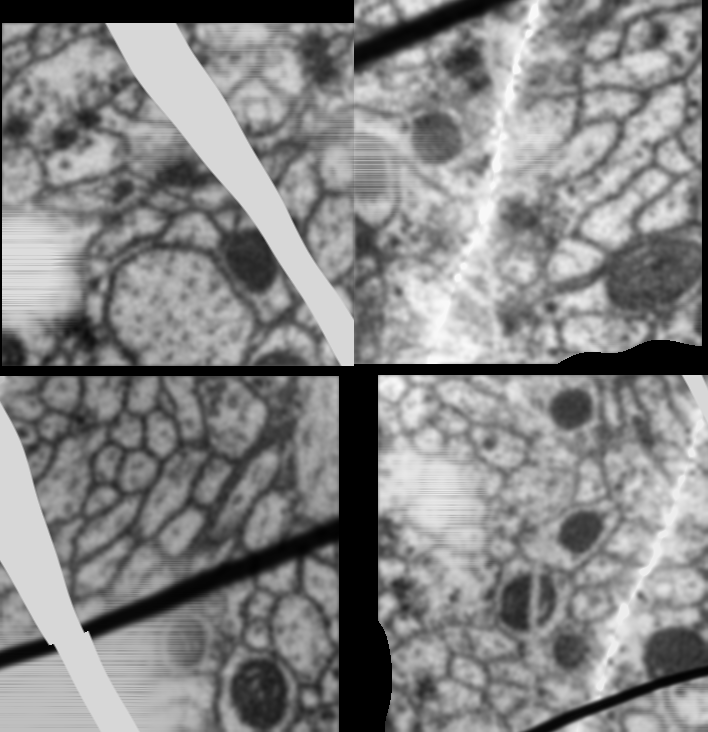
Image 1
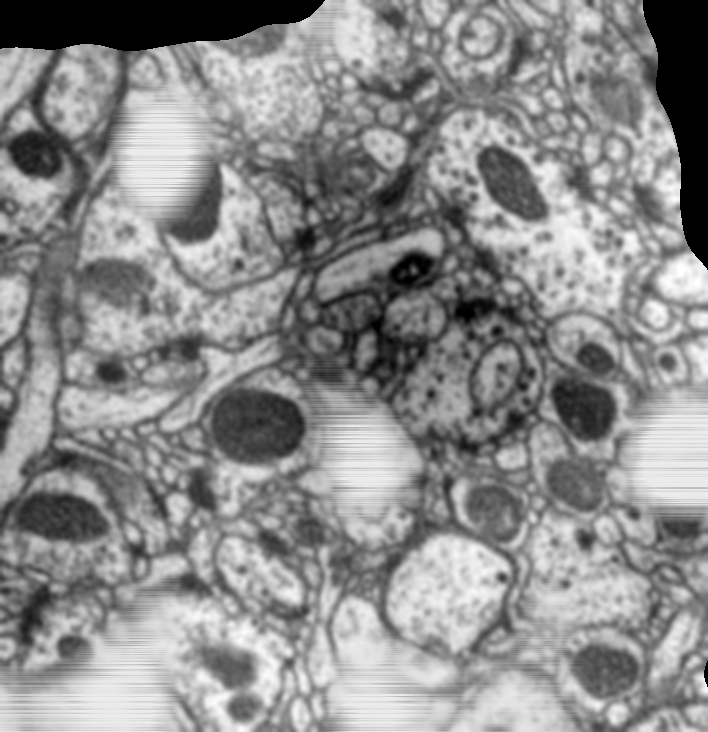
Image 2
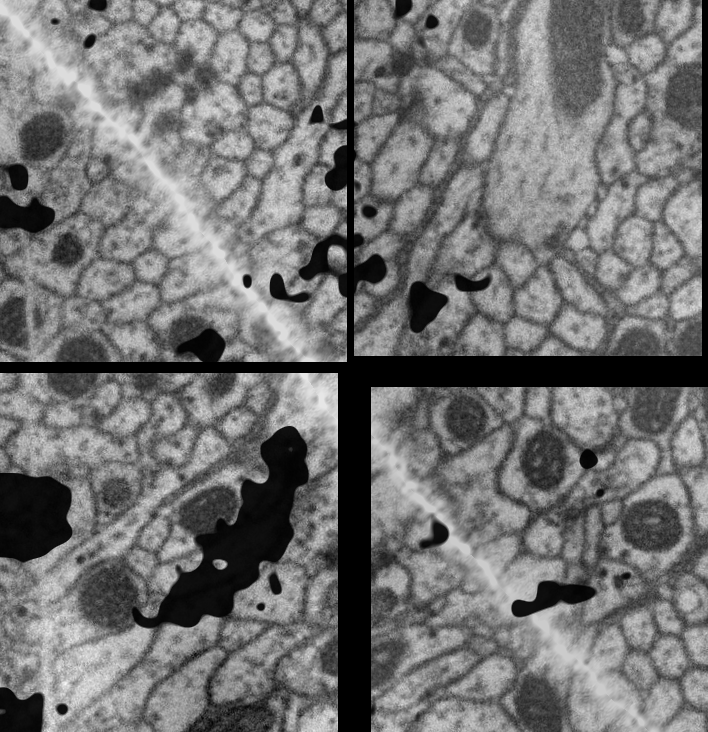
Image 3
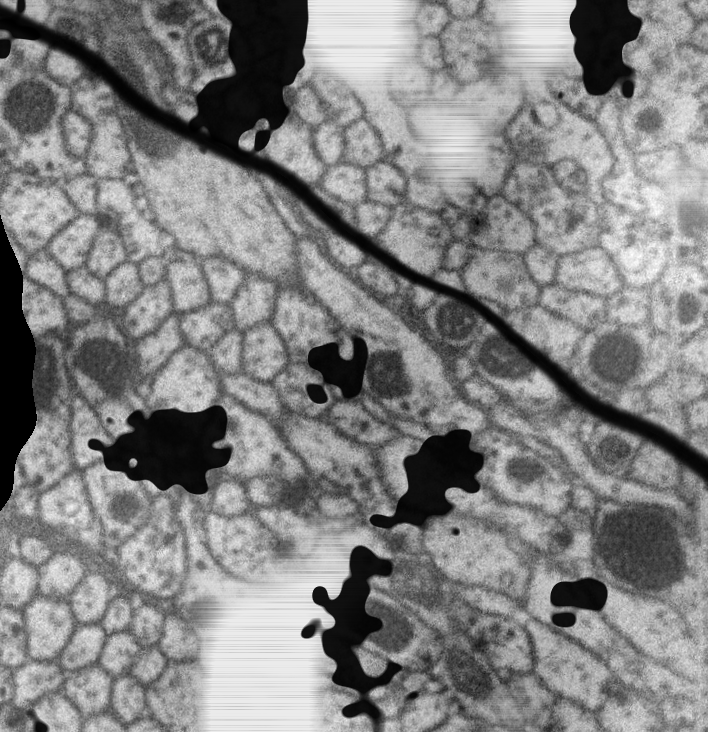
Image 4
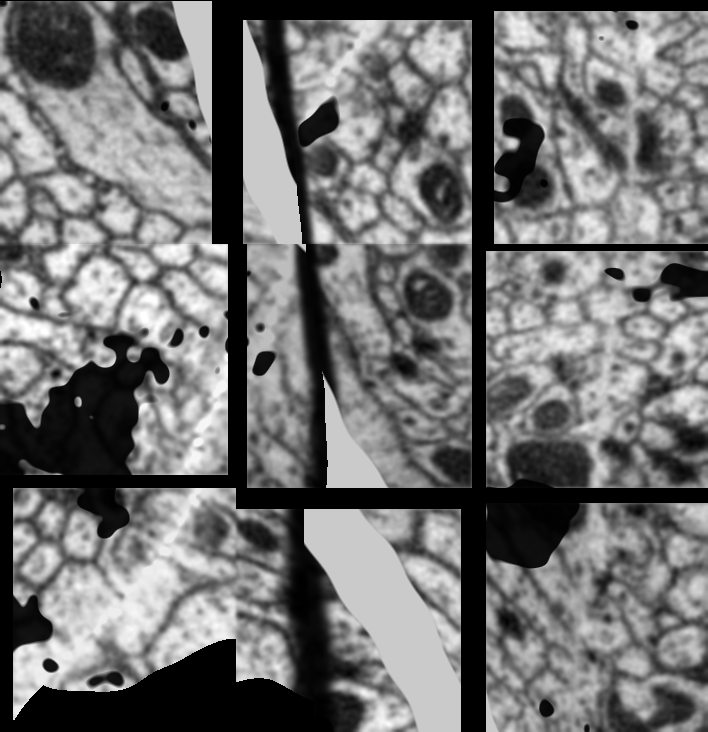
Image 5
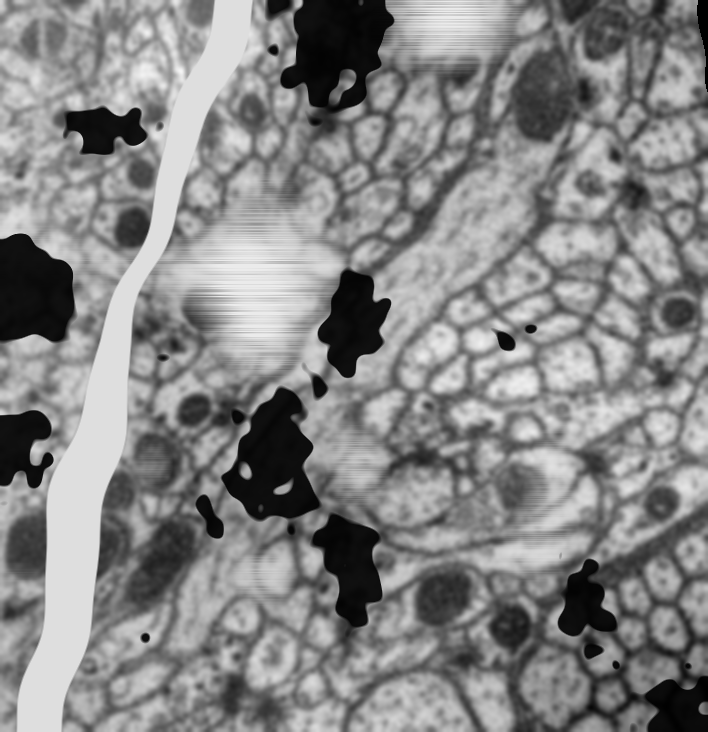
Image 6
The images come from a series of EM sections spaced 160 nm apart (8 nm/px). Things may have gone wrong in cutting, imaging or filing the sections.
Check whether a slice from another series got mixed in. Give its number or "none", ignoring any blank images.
2

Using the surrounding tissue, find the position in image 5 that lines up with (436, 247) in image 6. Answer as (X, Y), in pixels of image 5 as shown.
(183, 186)

